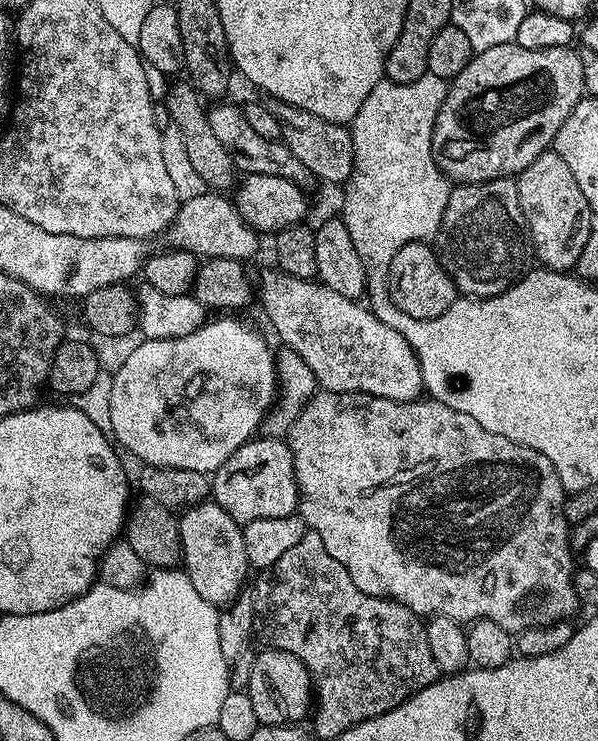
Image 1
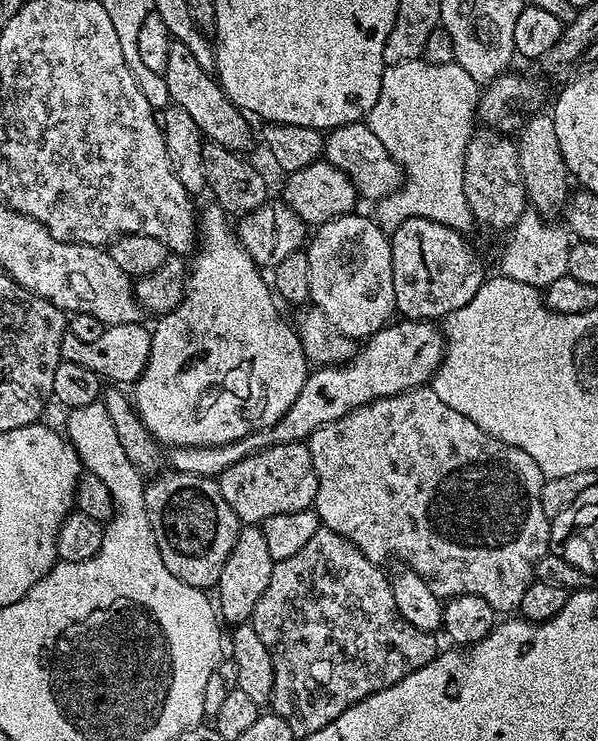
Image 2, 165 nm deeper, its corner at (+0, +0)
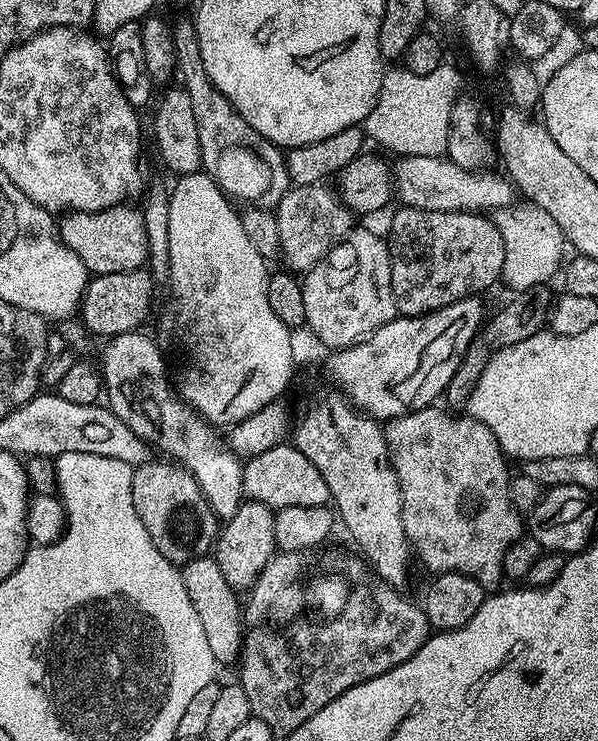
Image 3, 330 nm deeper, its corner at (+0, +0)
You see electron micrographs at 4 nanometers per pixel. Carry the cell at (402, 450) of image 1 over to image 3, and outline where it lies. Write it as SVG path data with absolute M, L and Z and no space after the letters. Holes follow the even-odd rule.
M429 406L383 425L388 457L400 483L402 526L415 559L417 556L432 574L461 572L480 585L490 586L502 580L506 550L510 550L512 543L520 539L526 528L521 513L516 511L510 498L509 461L494 434L490 434L482 422L467 414L453 414L441 408Z

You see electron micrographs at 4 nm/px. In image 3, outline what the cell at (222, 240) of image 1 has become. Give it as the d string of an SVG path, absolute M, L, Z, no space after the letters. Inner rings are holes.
M324 184L289 187L274 211L278 222L280 256L296 274L309 272L318 261L326 258L326 254L330 254L339 240L346 239L354 228L354 214L342 203L339 195L333 189L331 192Z

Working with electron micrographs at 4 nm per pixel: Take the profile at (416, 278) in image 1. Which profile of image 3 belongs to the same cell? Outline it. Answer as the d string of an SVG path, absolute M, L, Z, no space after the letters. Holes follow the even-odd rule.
M397 207L393 214L393 230L388 244L388 253L392 255L392 289L394 290L394 302L396 310L402 316L425 316L428 312L438 310L442 306L450 306L459 300L465 300L467 296L484 294L492 283L499 281L502 274L502 262L505 257L503 250L503 236L492 218L479 212L435 212L434 210L418 210L417 208Z

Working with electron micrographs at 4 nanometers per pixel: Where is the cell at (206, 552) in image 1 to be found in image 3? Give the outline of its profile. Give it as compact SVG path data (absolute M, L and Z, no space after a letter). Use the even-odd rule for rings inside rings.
M175 462L137 464L132 470L134 510L150 534L154 546L177 566L213 551L218 535L218 518L202 494L196 479Z

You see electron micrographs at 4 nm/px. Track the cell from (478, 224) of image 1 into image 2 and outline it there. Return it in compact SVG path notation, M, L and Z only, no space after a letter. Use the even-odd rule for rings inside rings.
M504 134L488 135L492 136L473 135L464 149L464 189L477 225L509 230L526 210L516 144L508 141Z

